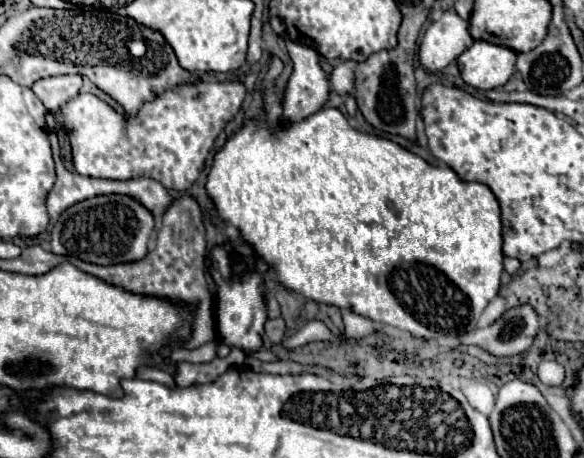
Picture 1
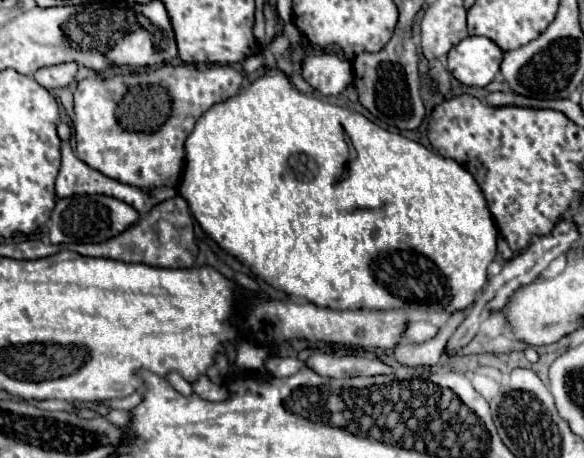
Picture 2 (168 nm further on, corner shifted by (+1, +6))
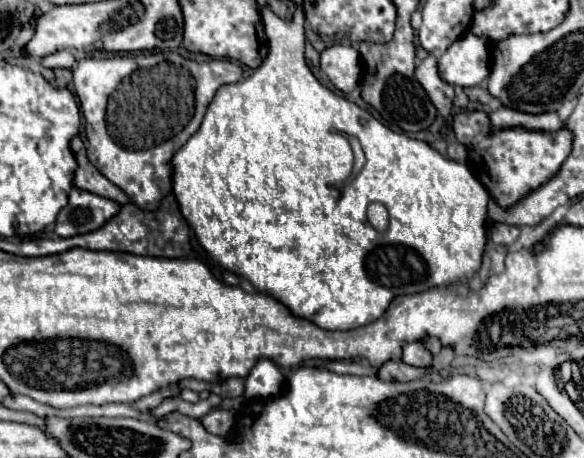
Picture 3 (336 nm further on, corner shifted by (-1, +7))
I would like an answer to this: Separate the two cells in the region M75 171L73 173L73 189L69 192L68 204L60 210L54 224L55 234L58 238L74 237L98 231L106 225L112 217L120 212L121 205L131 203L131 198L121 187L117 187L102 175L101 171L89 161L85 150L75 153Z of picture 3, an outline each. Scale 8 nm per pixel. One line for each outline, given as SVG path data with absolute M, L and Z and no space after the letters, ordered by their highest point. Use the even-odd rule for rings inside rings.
M85 150L75 153L75 171L73 173L73 188L88 191L90 194L100 195L118 202L119 205L131 203L131 198L121 187L117 187L102 175L101 171L89 161Z
M73 188L68 204L57 215L55 234L58 238L68 238L98 231L120 212L120 208L121 205L112 199Z

